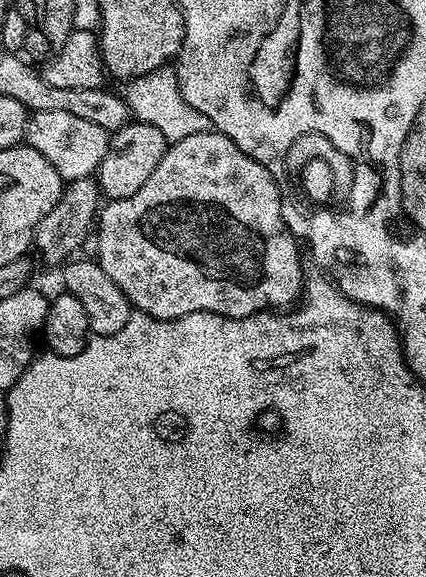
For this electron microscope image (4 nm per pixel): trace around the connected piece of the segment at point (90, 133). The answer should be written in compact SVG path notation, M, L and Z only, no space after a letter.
M36 111L25 127L25 141L32 149L39 151L59 171L62 182L92 178L103 163L103 155L109 150L111 134L87 119L79 119L67 111Z

